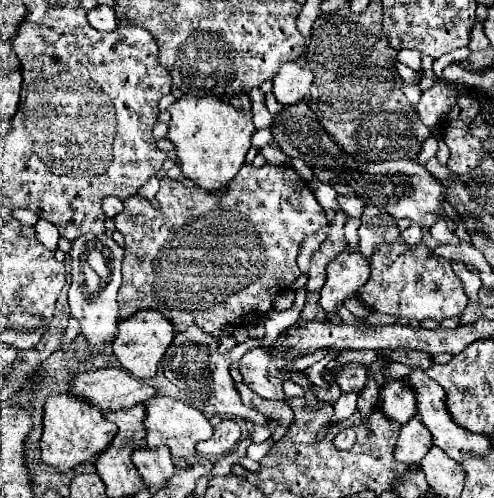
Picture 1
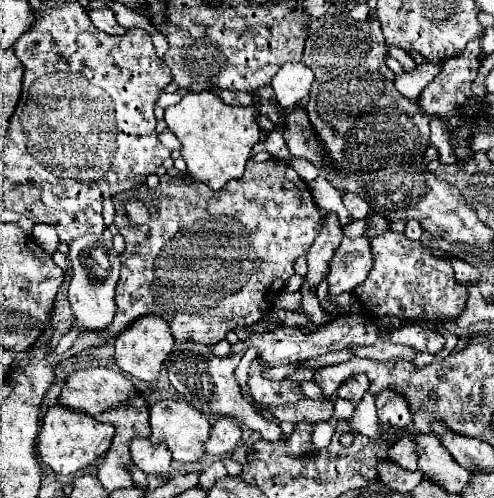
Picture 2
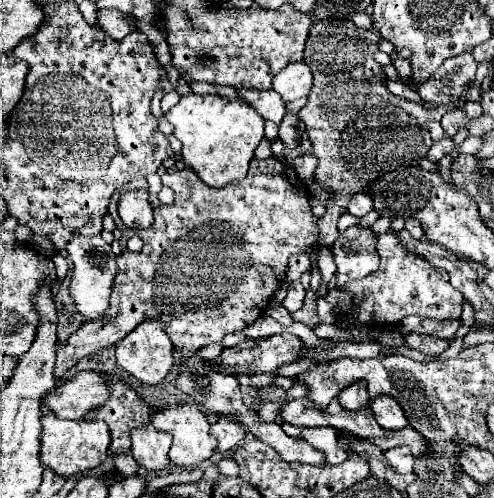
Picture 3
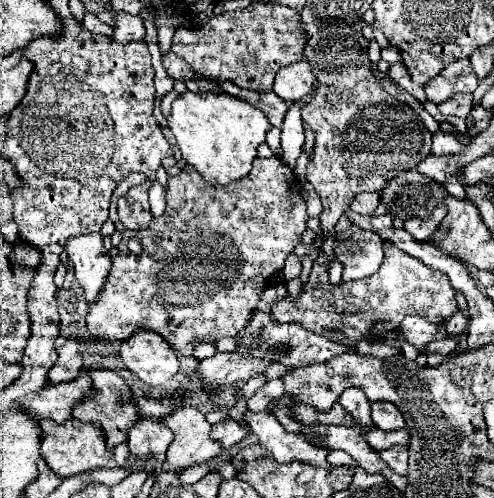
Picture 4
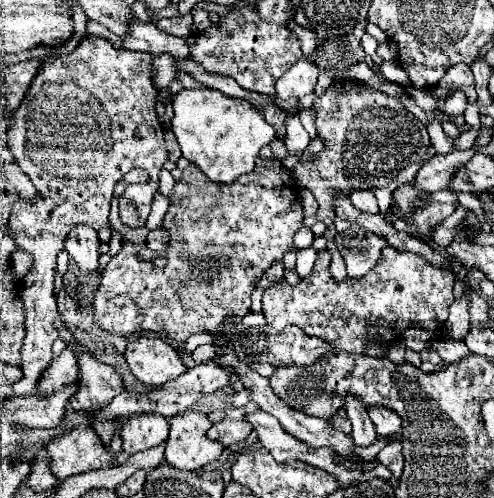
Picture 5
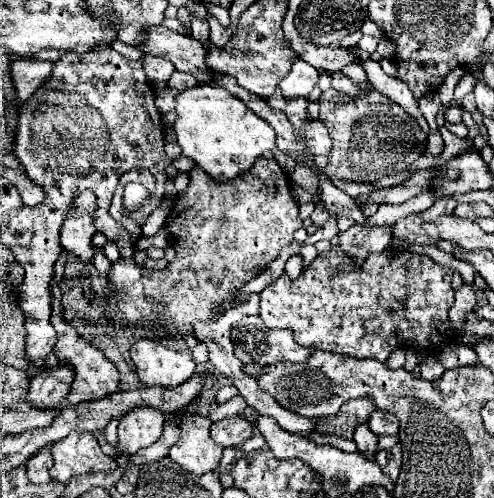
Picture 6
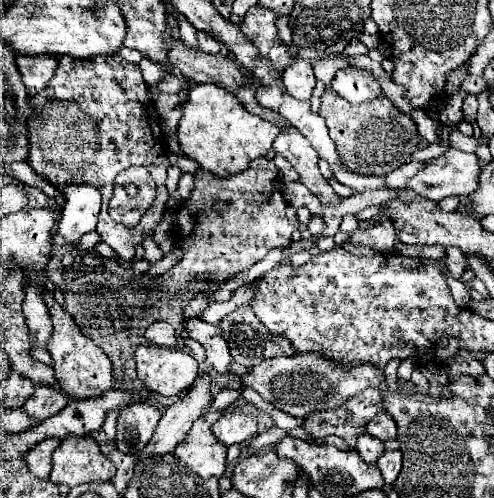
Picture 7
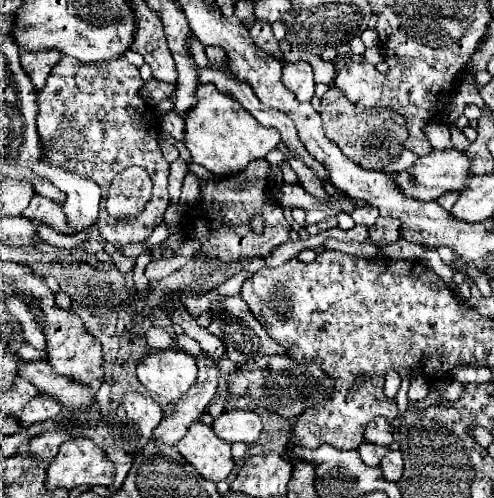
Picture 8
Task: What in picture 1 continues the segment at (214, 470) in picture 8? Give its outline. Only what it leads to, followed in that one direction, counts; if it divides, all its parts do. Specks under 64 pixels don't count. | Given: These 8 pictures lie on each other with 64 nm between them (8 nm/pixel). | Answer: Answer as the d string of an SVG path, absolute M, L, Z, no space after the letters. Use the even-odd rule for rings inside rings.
M154 396L146 404L146 444L148 448L158 448L158 446L168 446L172 452L172 458L188 458L196 454L196 444L212 438L212 426L208 418L198 412L196 408L184 404L182 400L174 400L168 396Z

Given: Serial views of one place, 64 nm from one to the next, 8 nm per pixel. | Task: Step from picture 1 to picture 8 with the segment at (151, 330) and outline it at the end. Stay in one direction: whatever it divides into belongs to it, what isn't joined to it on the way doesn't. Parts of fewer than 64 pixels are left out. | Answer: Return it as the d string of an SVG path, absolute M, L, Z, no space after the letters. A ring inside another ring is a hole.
M184 350L148 352L136 368L138 380L154 398L174 402L196 382L196 358Z

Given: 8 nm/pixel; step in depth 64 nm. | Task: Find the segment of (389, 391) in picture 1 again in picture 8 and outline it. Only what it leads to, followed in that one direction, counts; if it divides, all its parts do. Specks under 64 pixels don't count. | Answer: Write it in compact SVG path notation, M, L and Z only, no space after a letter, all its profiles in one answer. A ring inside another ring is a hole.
M378 416L376 420L372 420L372 424L368 424L368 428L364 432L364 440L372 442L372 444L382 444L382 446L392 444L394 442L392 424L388 420L384 420L384 416Z

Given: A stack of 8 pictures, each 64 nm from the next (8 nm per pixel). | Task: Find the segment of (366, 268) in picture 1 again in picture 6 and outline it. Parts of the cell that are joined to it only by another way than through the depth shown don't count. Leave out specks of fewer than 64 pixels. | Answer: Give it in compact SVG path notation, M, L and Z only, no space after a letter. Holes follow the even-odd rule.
M354 224L346 232L338 232L338 246L342 252L348 252L356 264L364 264L370 254L384 252L392 244L392 228L390 226L376 226L364 228Z

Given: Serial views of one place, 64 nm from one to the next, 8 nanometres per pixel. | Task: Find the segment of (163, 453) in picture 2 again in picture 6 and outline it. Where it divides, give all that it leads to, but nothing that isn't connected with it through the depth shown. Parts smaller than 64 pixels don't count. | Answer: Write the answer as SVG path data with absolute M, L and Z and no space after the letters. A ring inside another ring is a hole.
M134 408L118 426L118 450L134 454L140 448L154 444L164 432L164 414L156 408Z

